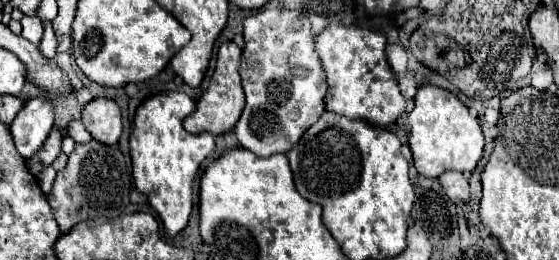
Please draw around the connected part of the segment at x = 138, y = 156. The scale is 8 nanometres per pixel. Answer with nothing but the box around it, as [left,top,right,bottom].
[130,92,216,238]

